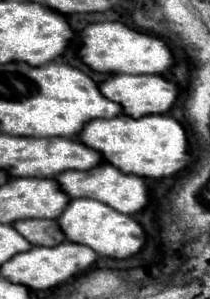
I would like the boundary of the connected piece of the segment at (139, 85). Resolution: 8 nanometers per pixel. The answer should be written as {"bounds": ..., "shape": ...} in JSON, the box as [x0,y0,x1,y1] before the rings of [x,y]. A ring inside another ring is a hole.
{"bounds":[99,75,177,117],"shape":[[[111,75],[99,85],[99,89],[107,99],[123,105],[123,111],[129,117],[167,113],[177,99],[177,87],[161,75]]]}

